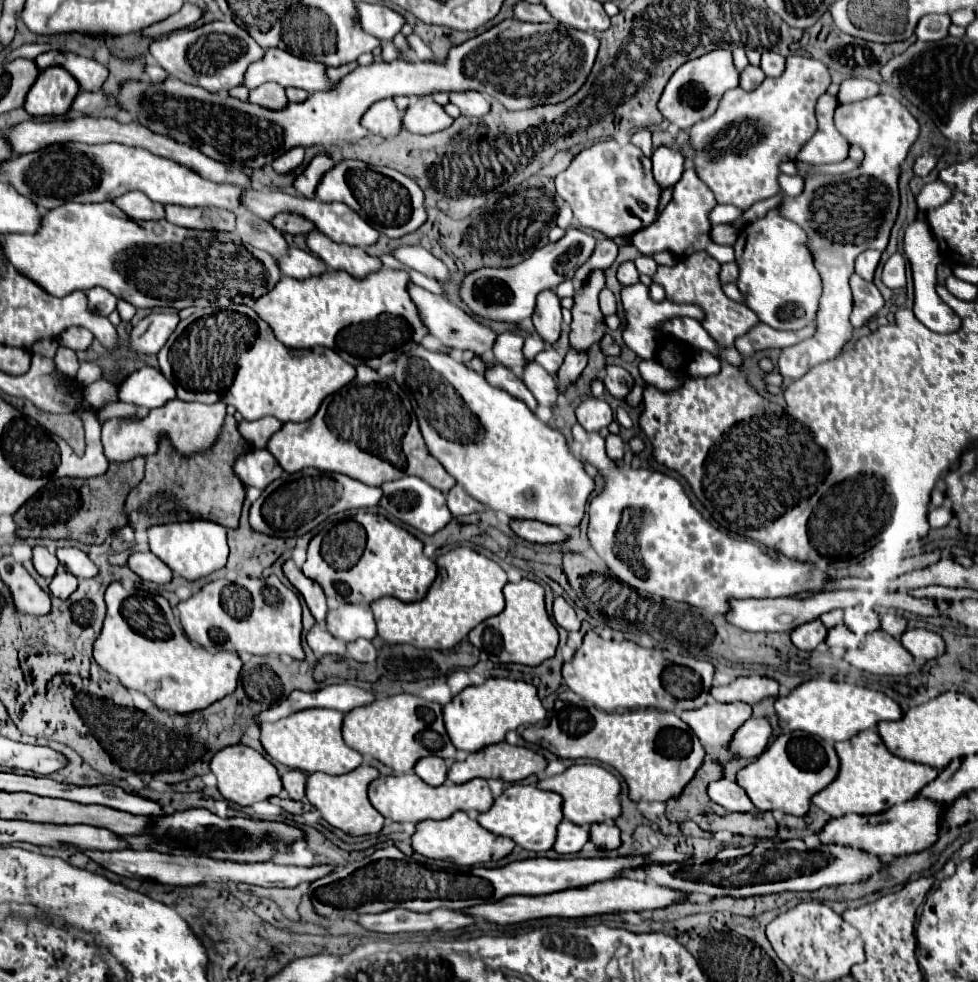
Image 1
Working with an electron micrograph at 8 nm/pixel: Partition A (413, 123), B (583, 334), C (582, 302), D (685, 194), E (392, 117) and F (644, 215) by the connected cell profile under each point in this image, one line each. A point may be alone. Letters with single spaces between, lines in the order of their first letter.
A
B C
D
E
F

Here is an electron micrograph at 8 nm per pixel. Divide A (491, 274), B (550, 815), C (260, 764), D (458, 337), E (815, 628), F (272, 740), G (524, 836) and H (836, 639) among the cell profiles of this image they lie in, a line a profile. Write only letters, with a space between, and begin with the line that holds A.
A
B G
C
D
E
F
H

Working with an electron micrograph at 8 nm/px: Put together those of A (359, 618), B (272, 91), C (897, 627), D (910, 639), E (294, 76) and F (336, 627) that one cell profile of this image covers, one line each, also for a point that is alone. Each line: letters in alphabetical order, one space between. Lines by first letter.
A F
B
C
D
E

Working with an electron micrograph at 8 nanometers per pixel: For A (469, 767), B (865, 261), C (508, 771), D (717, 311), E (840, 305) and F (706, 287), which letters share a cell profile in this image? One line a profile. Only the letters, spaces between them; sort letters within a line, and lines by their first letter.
A C
B
D F
E

